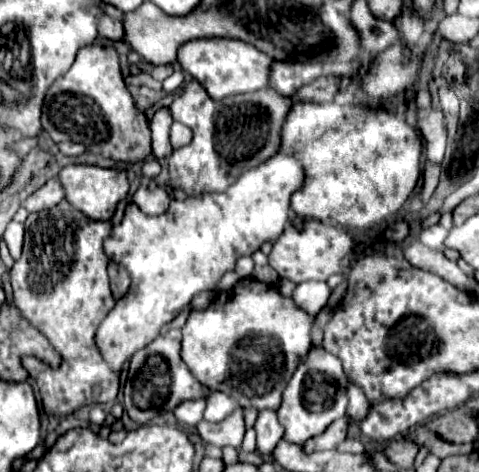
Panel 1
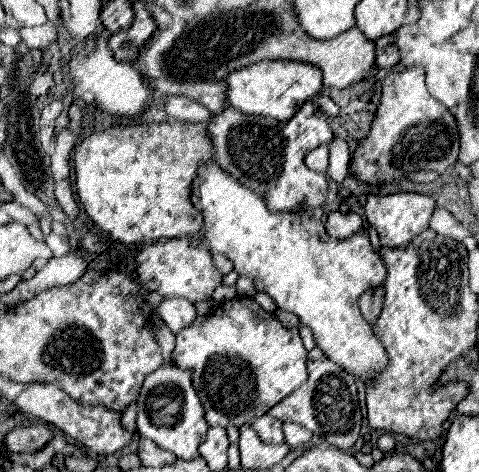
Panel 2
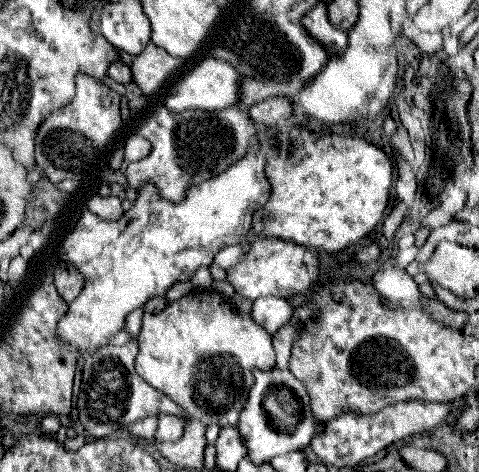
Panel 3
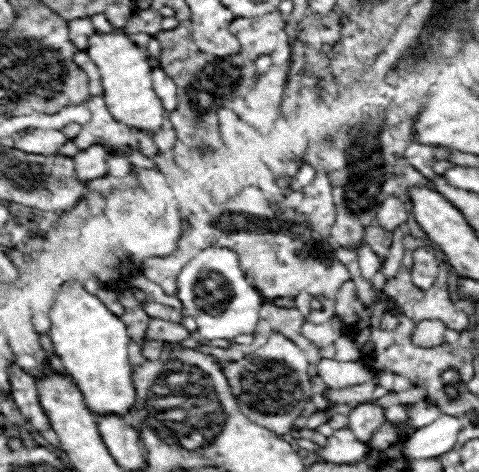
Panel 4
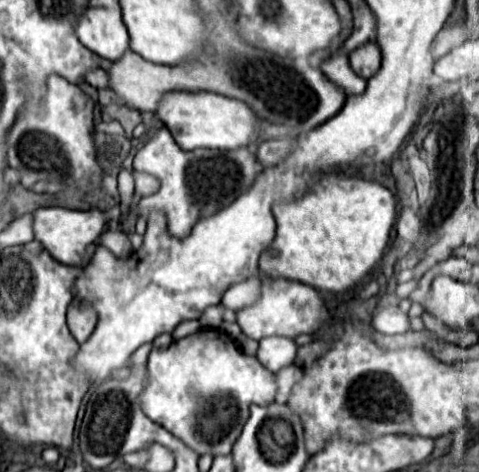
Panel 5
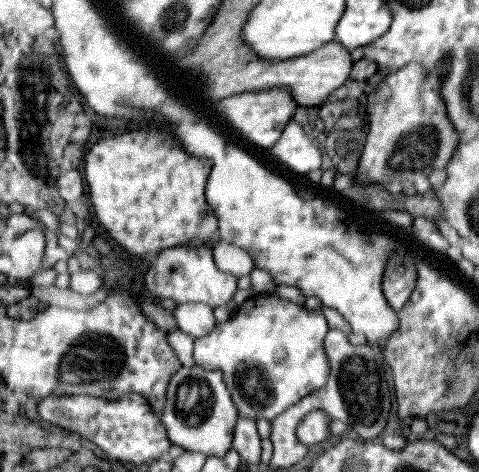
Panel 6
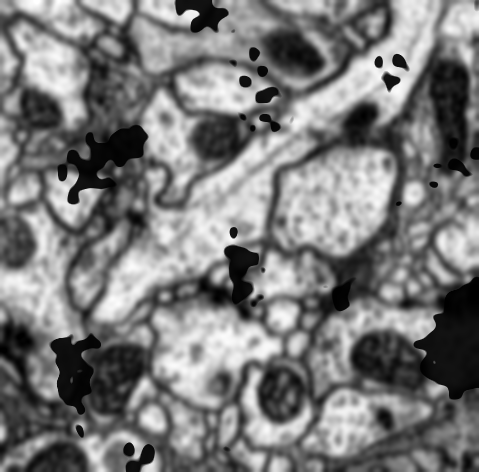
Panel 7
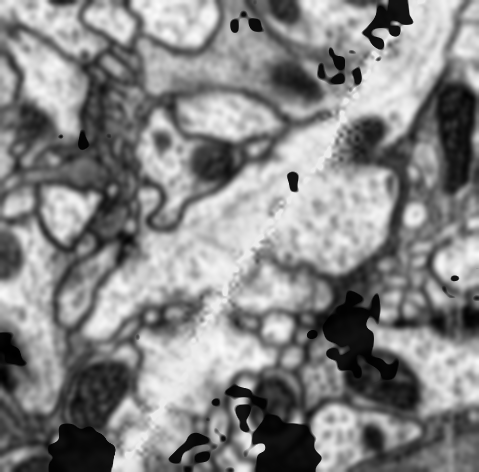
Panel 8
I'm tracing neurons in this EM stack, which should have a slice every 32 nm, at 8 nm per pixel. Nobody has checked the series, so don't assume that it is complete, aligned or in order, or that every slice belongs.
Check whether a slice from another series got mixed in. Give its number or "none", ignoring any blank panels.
4

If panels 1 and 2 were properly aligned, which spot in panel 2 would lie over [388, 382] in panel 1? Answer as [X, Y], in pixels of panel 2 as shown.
[98, 395]

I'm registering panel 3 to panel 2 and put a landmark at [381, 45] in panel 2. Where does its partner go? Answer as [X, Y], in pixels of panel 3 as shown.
[122, 58]

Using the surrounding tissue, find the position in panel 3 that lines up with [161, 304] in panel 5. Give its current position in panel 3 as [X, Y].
[152, 266]

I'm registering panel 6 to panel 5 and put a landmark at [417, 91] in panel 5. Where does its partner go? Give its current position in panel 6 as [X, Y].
[72, 43]

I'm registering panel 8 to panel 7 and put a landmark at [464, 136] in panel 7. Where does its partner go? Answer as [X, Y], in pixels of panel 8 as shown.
[468, 159]

